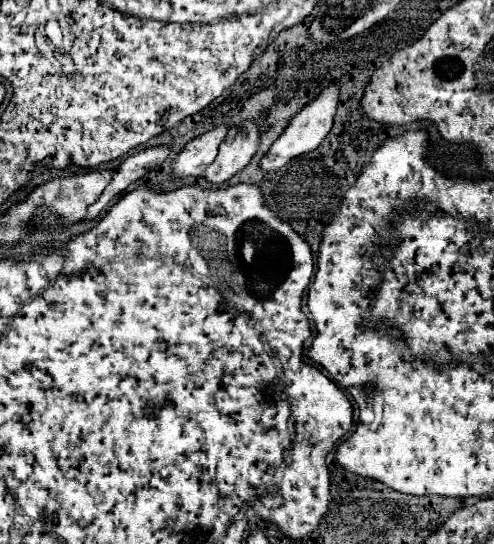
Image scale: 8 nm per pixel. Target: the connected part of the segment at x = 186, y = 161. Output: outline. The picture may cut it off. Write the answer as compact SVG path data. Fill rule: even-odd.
M220 125L190 141L172 163L174 177L200 177L204 169L216 159L218 147L226 137L226 133L228 125Z

